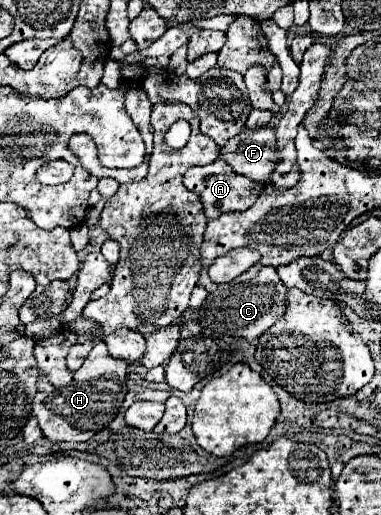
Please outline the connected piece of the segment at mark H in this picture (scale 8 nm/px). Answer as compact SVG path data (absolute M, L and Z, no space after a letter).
M58 332L52 340L40 340L34 346L34 356L38 364L38 392L32 400L32 414L38 418L38 424L44 436L52 442L88 442L96 432L100 432L112 416L120 410L126 396L126 366L124 360L112 360L108 356L106 344L100 342L86 356L80 370L70 372L66 368L66 354L76 342L74 332Z

